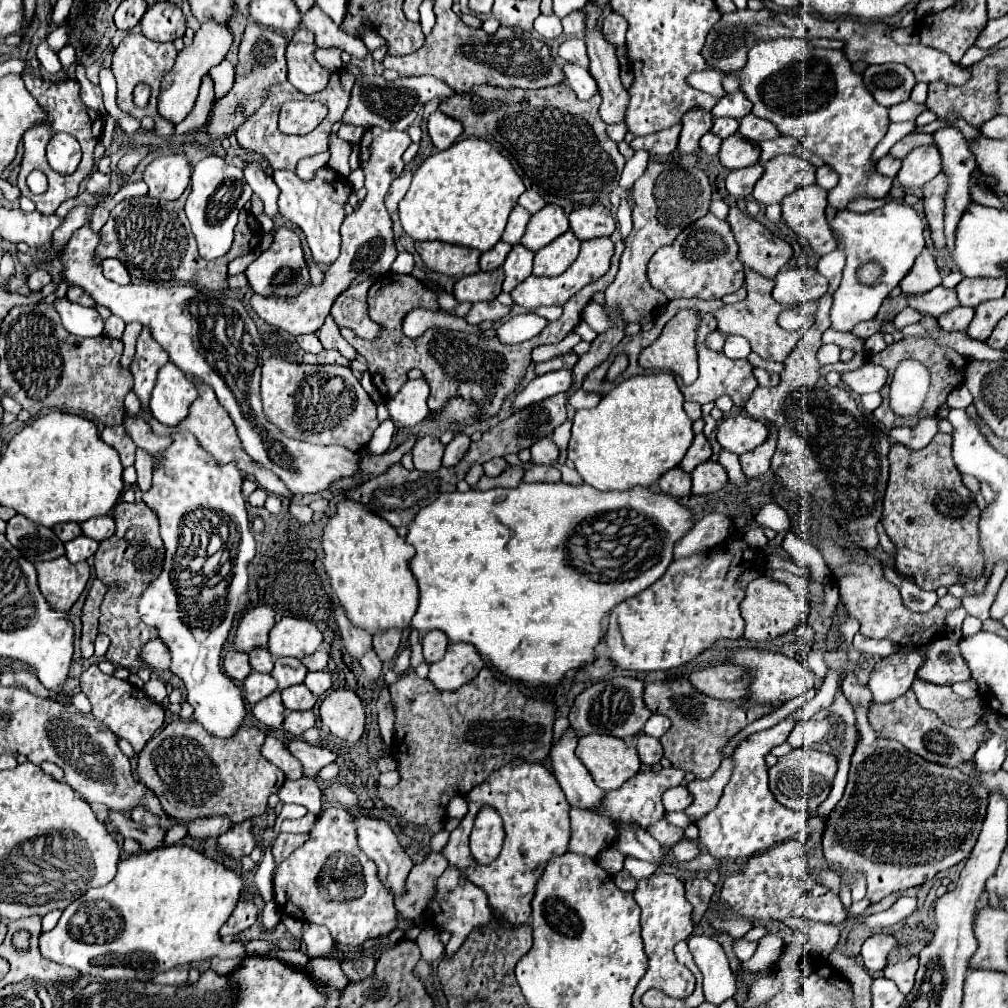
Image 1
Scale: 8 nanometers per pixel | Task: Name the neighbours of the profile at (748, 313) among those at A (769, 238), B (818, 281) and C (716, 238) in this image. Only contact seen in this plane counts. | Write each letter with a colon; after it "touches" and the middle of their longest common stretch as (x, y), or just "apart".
A: touches (759, 273)
B: touches (774, 298)
C: touches (744, 276)

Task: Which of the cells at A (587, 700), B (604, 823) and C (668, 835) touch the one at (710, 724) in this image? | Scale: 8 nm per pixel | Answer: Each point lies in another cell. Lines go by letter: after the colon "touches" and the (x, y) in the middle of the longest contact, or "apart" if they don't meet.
A: touches (644, 702)
B: touches (679, 768)
C: apart

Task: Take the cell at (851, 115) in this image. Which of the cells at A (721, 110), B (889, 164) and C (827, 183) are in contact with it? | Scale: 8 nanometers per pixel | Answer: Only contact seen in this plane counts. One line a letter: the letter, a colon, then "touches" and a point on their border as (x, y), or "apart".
A: touches (747, 98)
B: touches (880, 171)
C: touches (835, 172)

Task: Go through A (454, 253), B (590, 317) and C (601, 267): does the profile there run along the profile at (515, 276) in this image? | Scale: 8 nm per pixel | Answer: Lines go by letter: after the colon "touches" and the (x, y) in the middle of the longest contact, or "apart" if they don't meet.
A: apart
B: apart
C: touches (520, 282)

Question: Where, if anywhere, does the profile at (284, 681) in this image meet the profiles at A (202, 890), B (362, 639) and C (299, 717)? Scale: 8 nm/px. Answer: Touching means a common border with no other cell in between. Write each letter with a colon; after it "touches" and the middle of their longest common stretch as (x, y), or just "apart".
A: apart
B: apart
C: apart

